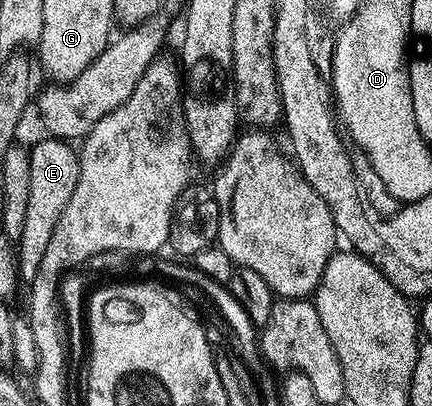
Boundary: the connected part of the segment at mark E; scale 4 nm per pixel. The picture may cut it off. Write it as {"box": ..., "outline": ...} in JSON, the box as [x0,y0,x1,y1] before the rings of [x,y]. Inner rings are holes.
{"box":[18,139,80,283],"outline":[[[45,139],[36,146],[31,146],[30,161],[30,199],[27,204],[25,227],[18,242],[18,266],[20,276],[30,283],[38,271],[38,263],[42,263],[42,254],[50,243],[50,235],[54,235],[54,227],[58,227],[58,219],[62,211],[66,211],[66,203],[70,203],[70,195],[74,195],[74,187],[78,187],[80,174],[80,158],[77,150],[69,142],[57,139]]]}

